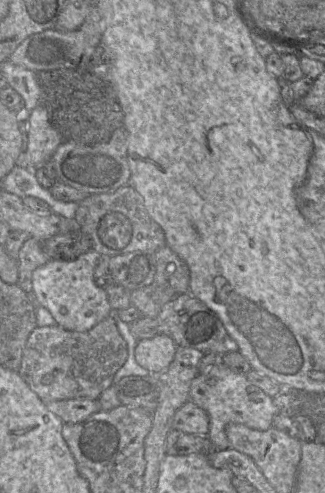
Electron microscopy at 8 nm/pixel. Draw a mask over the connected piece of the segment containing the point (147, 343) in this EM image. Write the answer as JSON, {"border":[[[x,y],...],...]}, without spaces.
{"border":[[[156,334],[150,339],[138,340],[134,355],[136,362],[150,374],[160,374],[173,361],[177,347],[170,337]]]}

